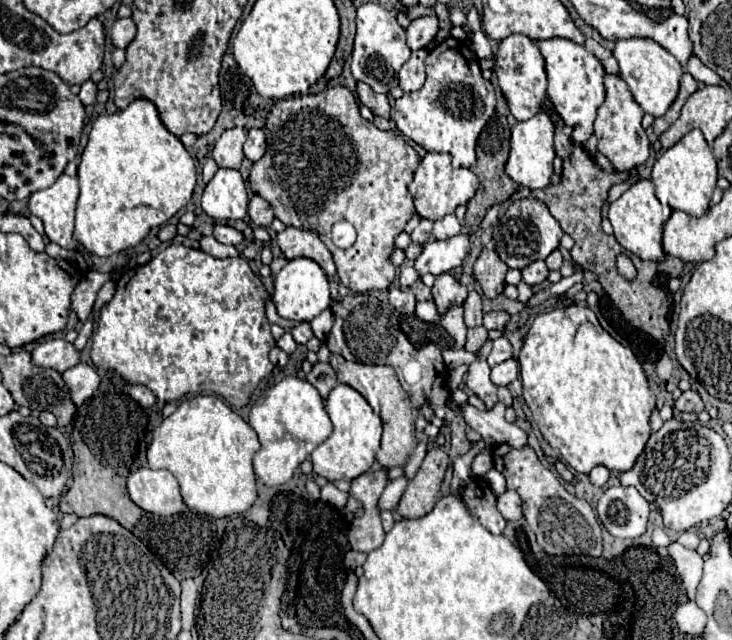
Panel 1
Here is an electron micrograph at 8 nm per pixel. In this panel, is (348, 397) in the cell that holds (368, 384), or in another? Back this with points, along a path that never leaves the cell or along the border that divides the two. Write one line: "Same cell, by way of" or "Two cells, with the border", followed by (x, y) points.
Two cells, with the border (339, 383), (348, 384), (348, 386), (355, 388), (381, 417), (383, 432), (381, 435), (380, 452), (376, 455), (376, 464)

